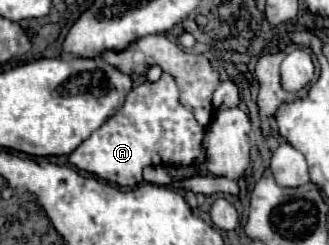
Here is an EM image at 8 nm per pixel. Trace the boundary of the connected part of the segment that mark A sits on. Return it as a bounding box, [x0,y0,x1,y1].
[69,74,203,186]

